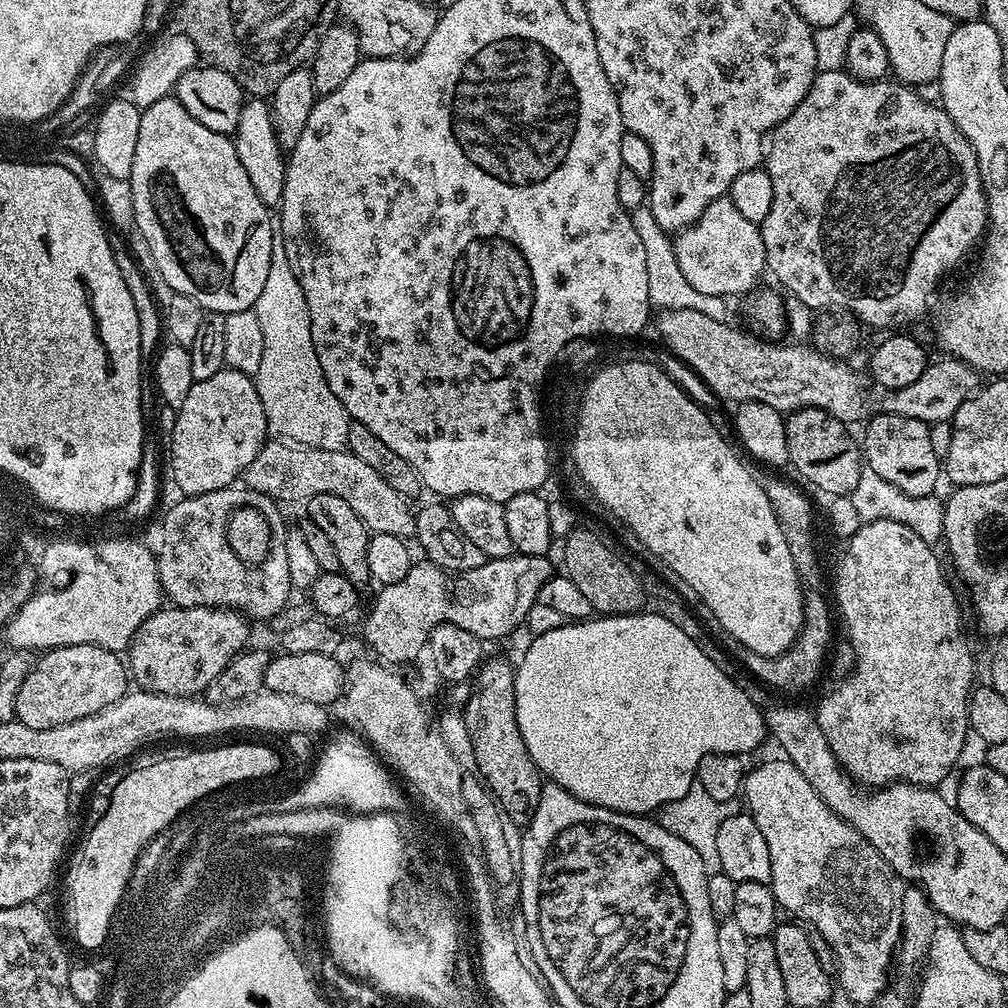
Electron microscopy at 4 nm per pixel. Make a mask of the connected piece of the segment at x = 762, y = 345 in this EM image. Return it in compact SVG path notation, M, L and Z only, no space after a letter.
M669 308L661 311L659 315L657 320L655 317L654 328L656 324L661 338L664 339L663 347L676 355L689 368L694 369L709 390L724 402L728 400L766 402L766 406L774 406L774 410L785 414L796 412L800 408L818 407L847 426L854 425L855 420L864 422L877 414L886 412L902 418L918 418L918 422L937 426L936 424L947 425L958 410L958 406L962 406L962 402L966 402L968 397L982 384L981 373L971 368L966 362L955 358L940 358L944 360L934 361L933 359L922 370L922 374L908 386L884 388L869 379L867 375L859 376L843 359L831 358L812 346L807 348L804 345L807 343L804 342L792 342L796 344L765 342L763 339L750 335L747 331L744 333L731 328L724 320L715 320L704 313L699 313L698 310Z

